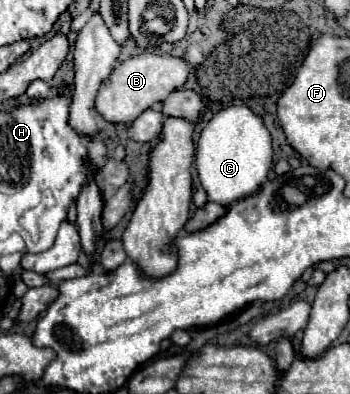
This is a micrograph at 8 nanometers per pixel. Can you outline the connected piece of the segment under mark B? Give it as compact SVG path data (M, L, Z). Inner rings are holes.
M141 52L131 56L129 60L121 62L111 76L101 84L95 100L95 110L109 122L127 124L133 122L141 112L151 108L155 102L165 100L167 94L181 88L187 82L189 66L183 58L171 54L155 54L155 52Z

